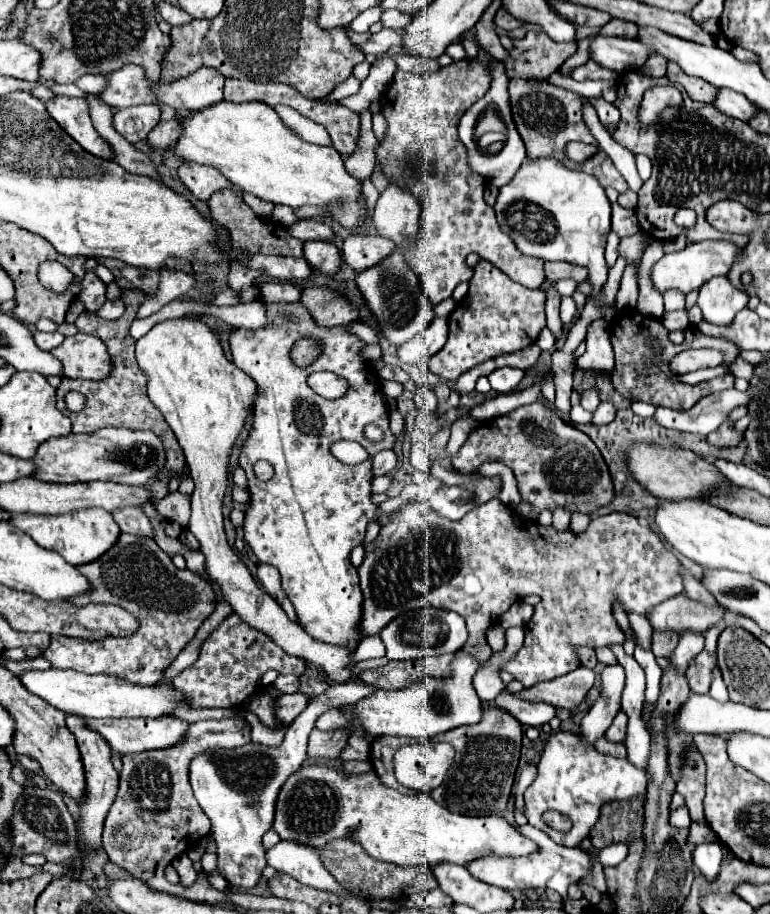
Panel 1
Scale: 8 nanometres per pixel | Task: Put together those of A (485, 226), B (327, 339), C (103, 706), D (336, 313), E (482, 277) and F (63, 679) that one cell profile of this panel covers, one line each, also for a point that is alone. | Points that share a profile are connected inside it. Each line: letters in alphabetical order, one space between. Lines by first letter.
A
B
C F
D
E

